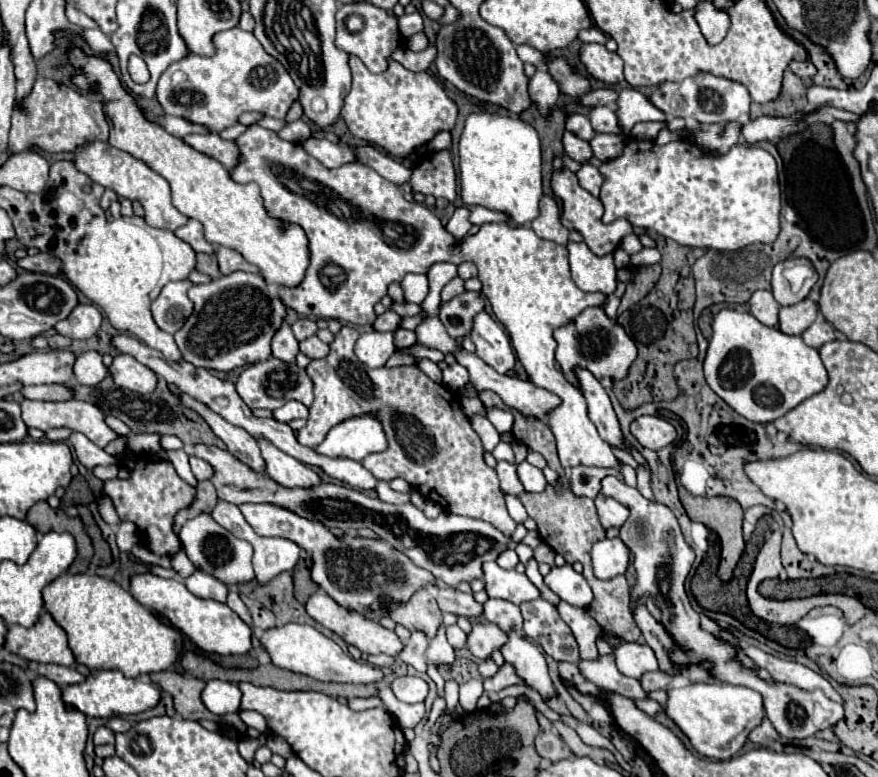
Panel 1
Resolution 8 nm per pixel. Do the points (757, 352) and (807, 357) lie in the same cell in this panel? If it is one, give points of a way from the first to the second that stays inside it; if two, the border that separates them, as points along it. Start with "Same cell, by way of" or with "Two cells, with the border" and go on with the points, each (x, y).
Same cell, by way of (782, 363)

